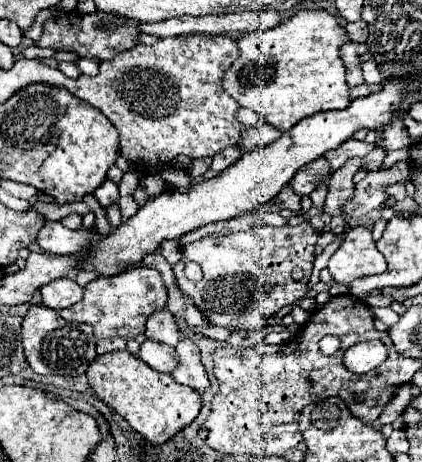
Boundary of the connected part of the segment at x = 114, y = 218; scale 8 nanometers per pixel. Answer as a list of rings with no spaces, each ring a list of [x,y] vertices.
[[[111,203],[111,205],[105,207],[103,211],[105,211],[105,217],[109,219],[109,225],[111,225],[111,227],[119,227],[119,225],[123,223],[123,215],[121,215],[117,203]]]

